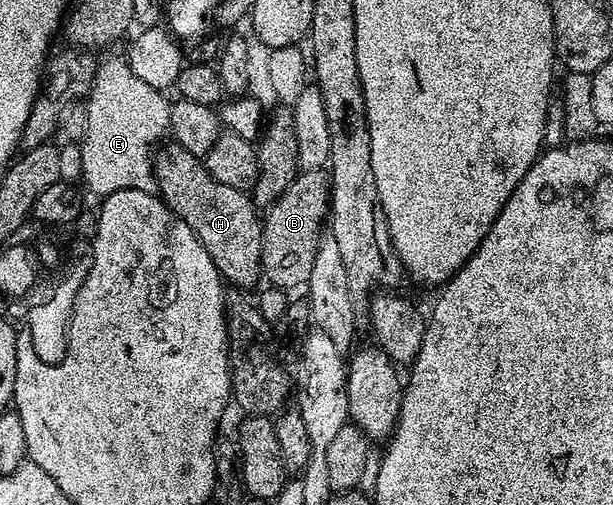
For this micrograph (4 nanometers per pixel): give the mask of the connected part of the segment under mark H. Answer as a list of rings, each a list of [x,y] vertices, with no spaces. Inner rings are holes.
[[[175,141],[165,142],[159,150],[155,152],[152,167],[160,198],[178,218],[190,225],[221,276],[233,288],[252,289],[262,279],[260,258],[264,232],[262,215],[253,202],[253,196],[216,181],[194,153],[182,149],[182,145]]]

